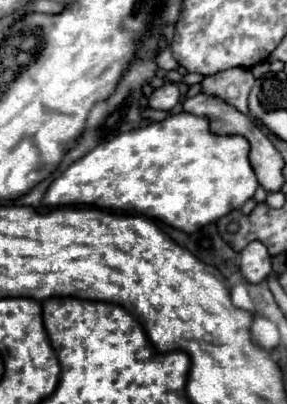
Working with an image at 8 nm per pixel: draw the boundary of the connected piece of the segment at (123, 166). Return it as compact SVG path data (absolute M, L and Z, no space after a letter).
M175 113L159 123L133 129L107 143L101 143L49 185L43 205L93 205L117 213L139 213L141 217L155 217L157 221L185 233L195 233L201 227L229 215L231 211L241 209L259 187L255 171L249 163L249 141L243 135L217 135L211 131L209 123L209 117Z

